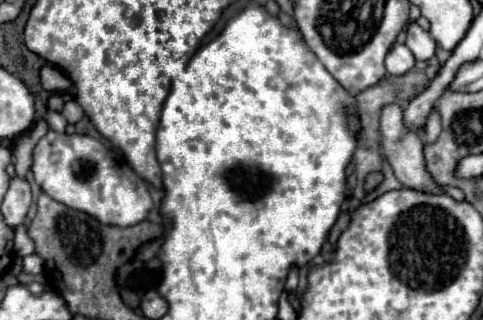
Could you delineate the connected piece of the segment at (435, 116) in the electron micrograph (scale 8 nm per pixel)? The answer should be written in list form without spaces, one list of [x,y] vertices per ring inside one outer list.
[[[435,108],[435,110],[429,114],[427,122],[425,122],[425,136],[423,136],[425,144],[435,142],[435,140],[439,138],[439,132],[441,132],[441,118],[439,118],[439,112],[437,112],[437,108]]]

